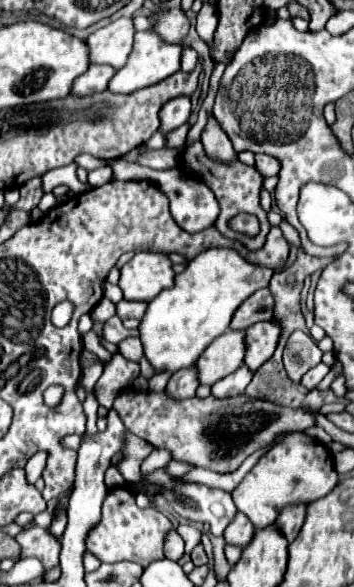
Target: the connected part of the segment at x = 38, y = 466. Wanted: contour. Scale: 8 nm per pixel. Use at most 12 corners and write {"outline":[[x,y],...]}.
{"outline":[[38,452],[24,469],[29,483],[35,484],[46,466],[46,452]]}

